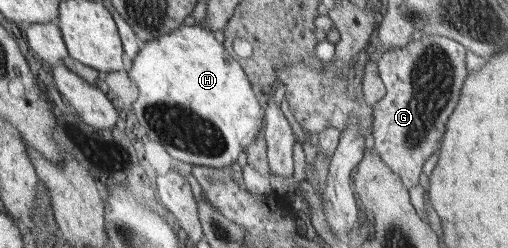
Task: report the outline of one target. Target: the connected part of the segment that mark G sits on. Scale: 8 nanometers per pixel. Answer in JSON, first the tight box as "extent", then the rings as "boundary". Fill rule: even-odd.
{"extent":[372,35,468,190],"boundary":[[[417,35],[415,39],[401,48],[385,49],[377,61],[377,70],[379,70],[379,76],[385,85],[386,94],[379,102],[372,105],[374,150],[402,179],[408,190],[419,185],[423,165],[441,148],[445,123],[459,103],[459,93],[461,93],[465,77],[468,76],[467,68],[465,68],[465,53],[466,49],[463,44],[448,37]]]}

